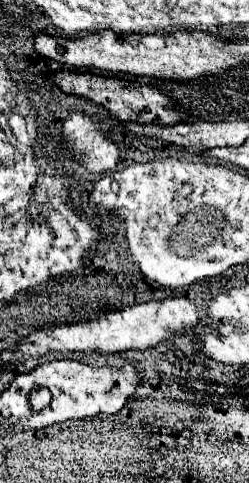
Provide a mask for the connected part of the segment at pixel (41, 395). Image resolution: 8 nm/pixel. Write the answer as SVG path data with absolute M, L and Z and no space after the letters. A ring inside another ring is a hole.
M35 387L35 389L31 391L29 403L31 403L31 409L33 409L33 411L43 411L43 409L51 403L51 393L49 393L45 387Z

